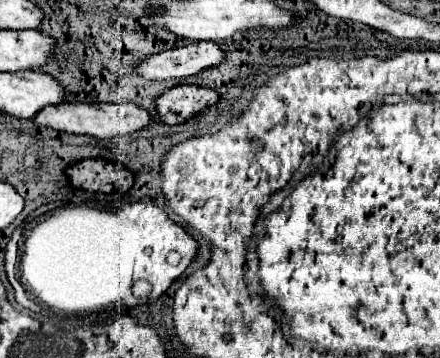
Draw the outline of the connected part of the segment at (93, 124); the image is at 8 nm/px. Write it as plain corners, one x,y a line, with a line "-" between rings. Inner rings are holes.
58,103
58,105
48,105
46,109
40,109
34,119
38,127
50,127
54,131
64,131
64,133
84,133
92,137
116,137
116,135
128,135
134,133
142,127
148,125
150,117
144,109
140,109
134,103
120,103
120,105
106,105
106,103

